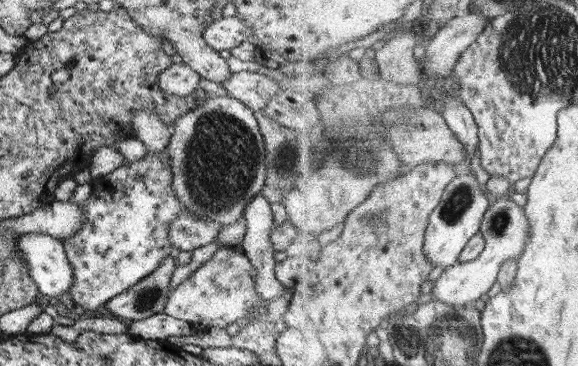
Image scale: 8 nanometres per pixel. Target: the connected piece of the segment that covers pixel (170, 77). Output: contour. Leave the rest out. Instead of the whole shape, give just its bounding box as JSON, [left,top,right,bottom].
[155,63,199,96]

